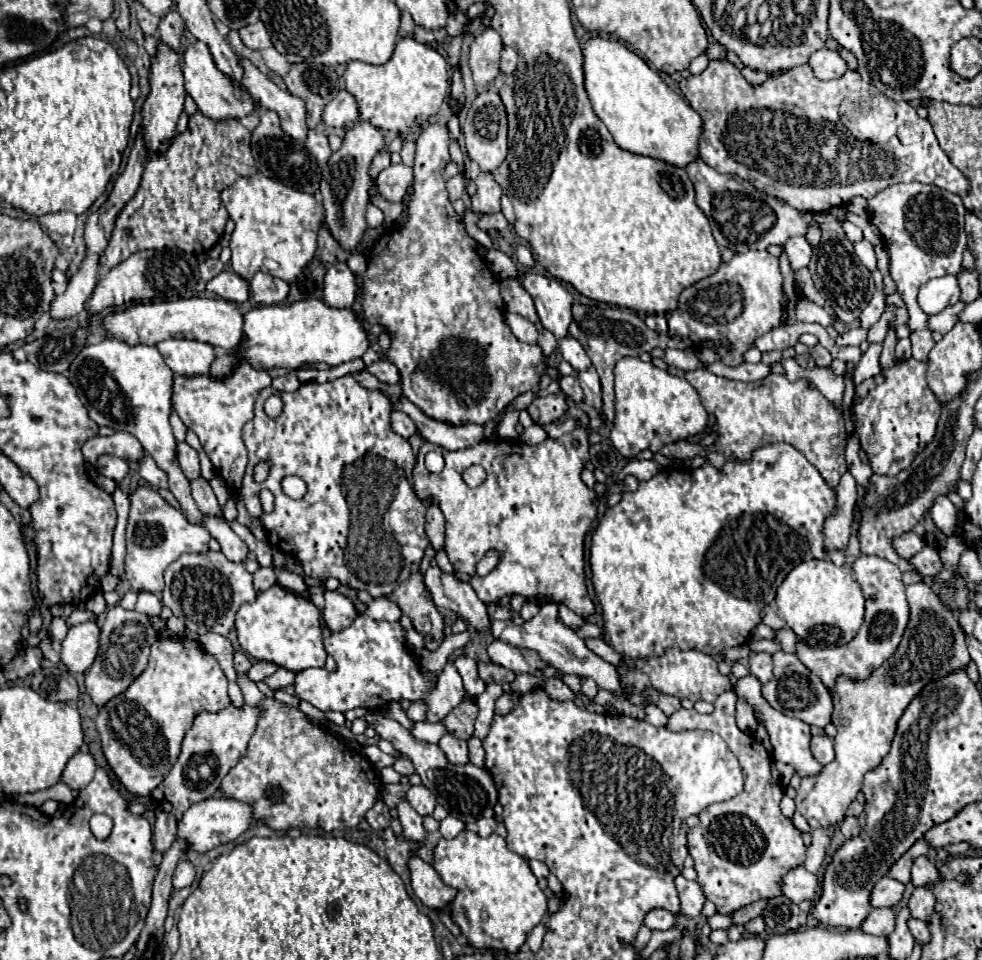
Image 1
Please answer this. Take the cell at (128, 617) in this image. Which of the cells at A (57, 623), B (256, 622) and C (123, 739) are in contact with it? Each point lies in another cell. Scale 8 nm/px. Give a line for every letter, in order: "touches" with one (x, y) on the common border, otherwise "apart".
A: apart
B: apart
C: touches (134, 678)

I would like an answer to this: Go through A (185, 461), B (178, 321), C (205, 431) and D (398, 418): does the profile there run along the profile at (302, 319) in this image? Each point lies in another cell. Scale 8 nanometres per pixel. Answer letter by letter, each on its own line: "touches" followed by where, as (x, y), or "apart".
A: apart
B: touches (243, 332)
C: touches (257, 367)
D: apart

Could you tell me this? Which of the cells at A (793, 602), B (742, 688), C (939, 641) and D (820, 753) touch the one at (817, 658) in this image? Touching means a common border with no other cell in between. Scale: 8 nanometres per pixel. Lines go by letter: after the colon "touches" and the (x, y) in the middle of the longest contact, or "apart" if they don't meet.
A: touches (859, 627)
B: apart
C: touches (884, 660)
D: apart

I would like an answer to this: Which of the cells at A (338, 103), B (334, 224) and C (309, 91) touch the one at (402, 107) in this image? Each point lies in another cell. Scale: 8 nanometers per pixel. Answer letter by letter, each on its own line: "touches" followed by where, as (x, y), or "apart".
A: touches (355, 101)
B: touches (373, 124)
C: touches (341, 81)

